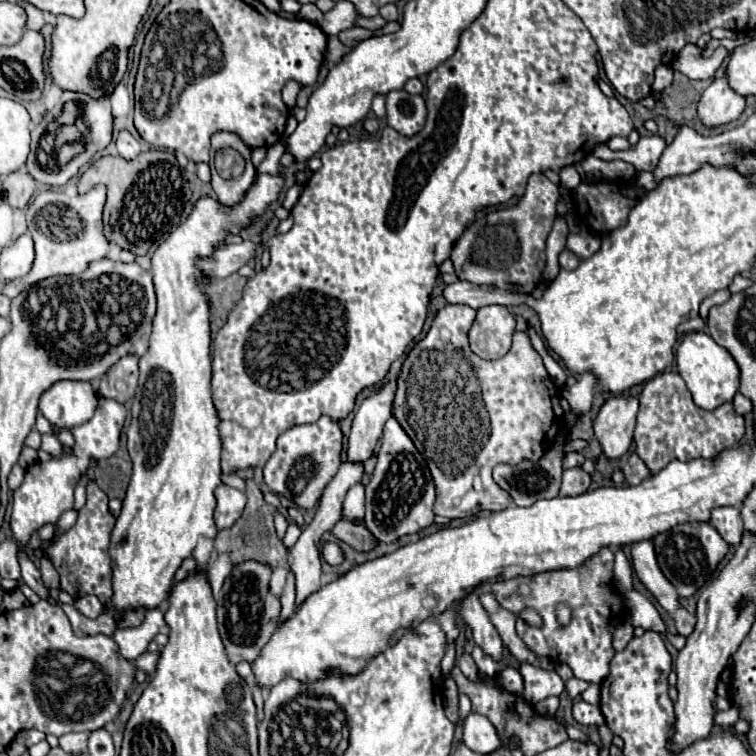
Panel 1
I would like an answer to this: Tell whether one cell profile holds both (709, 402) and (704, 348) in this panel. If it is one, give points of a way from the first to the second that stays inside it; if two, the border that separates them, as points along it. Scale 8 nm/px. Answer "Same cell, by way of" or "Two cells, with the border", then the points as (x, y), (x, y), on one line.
Same cell, by way of (692, 370)

